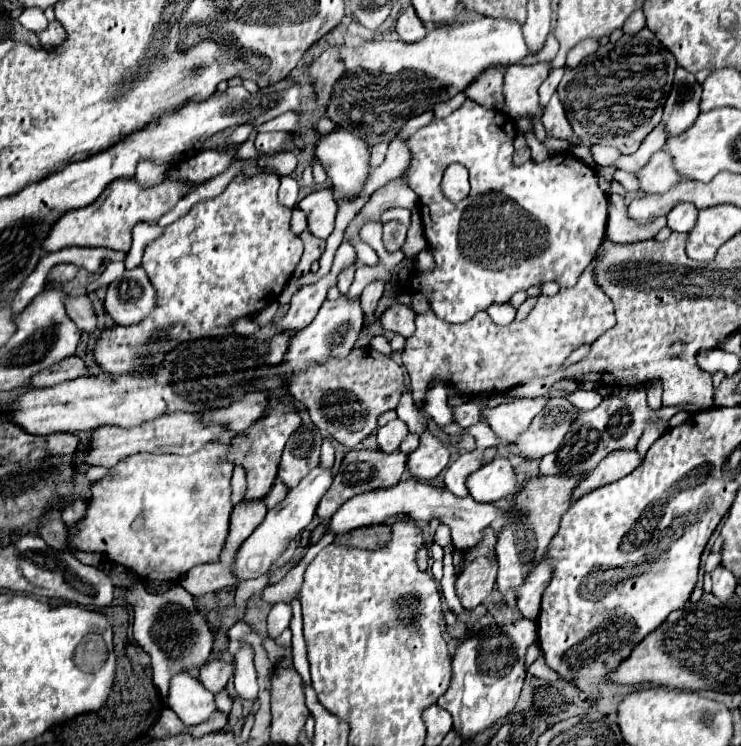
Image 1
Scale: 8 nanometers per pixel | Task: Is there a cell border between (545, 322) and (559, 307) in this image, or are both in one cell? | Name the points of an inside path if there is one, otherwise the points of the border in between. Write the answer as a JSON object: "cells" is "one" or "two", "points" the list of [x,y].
{"cells":"one","points":[[554,315]]}

